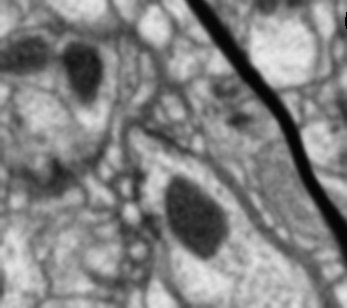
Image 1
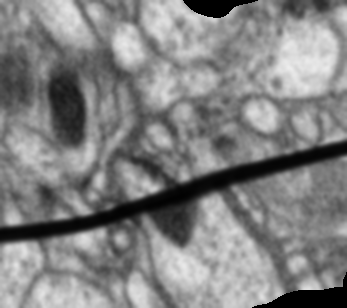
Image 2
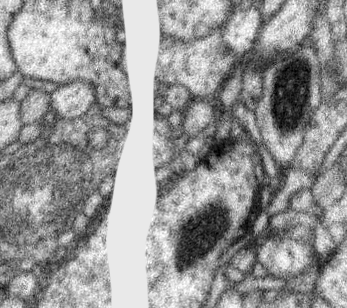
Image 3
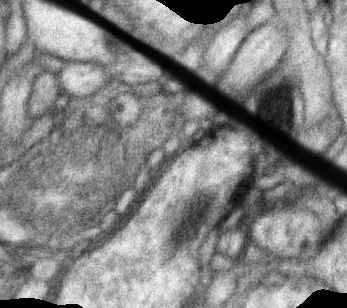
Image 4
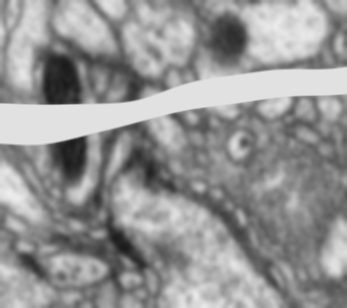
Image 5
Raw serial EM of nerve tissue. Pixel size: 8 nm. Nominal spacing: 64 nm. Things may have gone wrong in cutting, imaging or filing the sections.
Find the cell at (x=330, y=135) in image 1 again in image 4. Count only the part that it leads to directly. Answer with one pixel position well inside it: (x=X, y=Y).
(x=14, y=107)

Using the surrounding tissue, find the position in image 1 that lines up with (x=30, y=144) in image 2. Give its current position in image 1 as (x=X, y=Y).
(x=40, y=102)

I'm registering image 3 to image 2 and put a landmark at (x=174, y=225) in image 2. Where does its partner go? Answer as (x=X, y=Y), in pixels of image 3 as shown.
(x=192, y=249)

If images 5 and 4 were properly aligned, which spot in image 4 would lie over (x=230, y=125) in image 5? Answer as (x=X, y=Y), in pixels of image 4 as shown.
(x=135, y=89)

